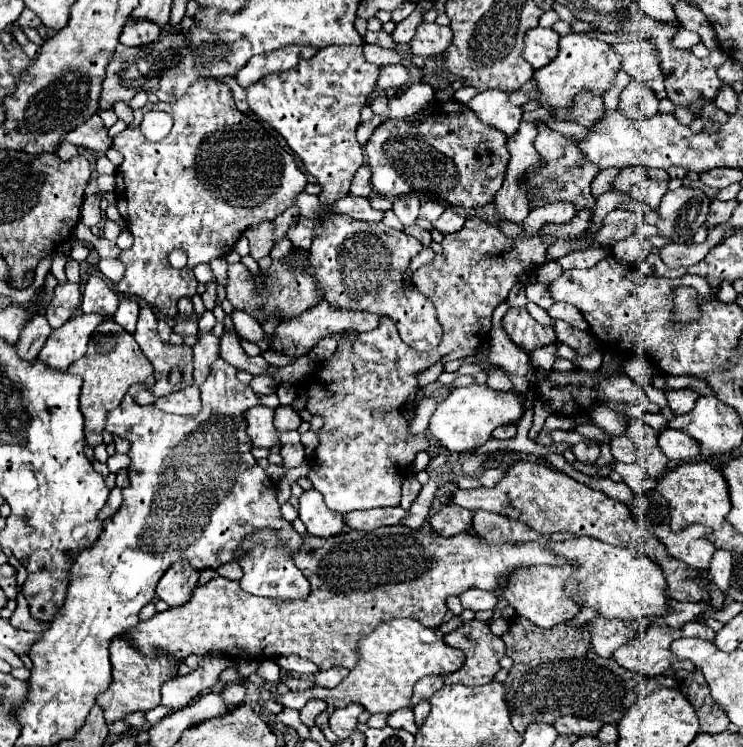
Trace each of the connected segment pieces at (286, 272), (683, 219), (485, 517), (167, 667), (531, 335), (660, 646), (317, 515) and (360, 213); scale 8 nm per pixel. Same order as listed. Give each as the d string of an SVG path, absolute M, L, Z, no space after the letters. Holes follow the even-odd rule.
M282 258L272 260L270 270L262 272L264 282L254 280L242 262L230 264L228 276L230 276L230 282L226 286L226 298L232 302L232 306L236 310L248 312L260 324L266 322L266 318L276 318L276 320L298 318L302 312L314 308L320 302L318 300L318 288L314 288L314 276L310 272L290 272L290 268L286 268L286 264L282 264ZM268 274L270 274L270 278L268 278ZM256 284L262 284L260 292L256 292L256 288L254 288Z
M680 186L674 192L666 192L658 206L658 234L674 242L690 240L694 232L706 222L708 208L710 198L702 190Z
M478 510L474 514L474 530L490 544L518 544L518 540L530 540L532 530L526 524L498 516L494 512Z
M114 638L110 644L110 662L112 662L112 684L110 688L98 696L98 704L104 710L106 722L116 722L124 720L126 714L136 712L136 710L150 710L160 704L160 688L166 680L176 676L178 660L168 658L168 656L156 656L148 658L134 650L124 638Z
M510 308L502 318L502 328L510 340L524 346L528 352L556 340L554 330L538 324L526 308Z
M690 622L690 624L684 624L680 630L674 630L674 628L666 628L666 626L656 626L656 624L650 624L640 636L636 636L634 640L626 642L622 648L618 648L614 652L614 658L618 660L620 666L628 668L628 670L634 670L634 672L640 672L640 674L646 674L646 676L660 676L664 674L666 670L670 670L674 664L676 664L676 656L670 652L670 644L678 638L686 638L686 636L698 636L698 638L706 638L706 640L714 640L716 638L716 632L712 628L708 628L704 622Z
M306 490L300 496L298 510L300 510L300 520L306 524L312 536L330 538L340 534L346 528L344 516L340 512L332 512L324 504L324 496L318 490Z
M346 196L334 204L334 210L338 214L346 214L354 220L366 220L366 222L382 222L384 212L374 210L368 202L368 198L356 198L356 196Z

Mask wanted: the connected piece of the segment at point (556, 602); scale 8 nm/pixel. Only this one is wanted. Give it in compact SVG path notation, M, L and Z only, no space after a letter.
M534 566L534 568L518 568L514 576L506 576L506 586L502 596L506 598L508 606L516 610L518 616L530 620L538 628L552 628L562 624L578 614L578 606L564 594L562 584L570 576L572 568L550 568L550 566Z

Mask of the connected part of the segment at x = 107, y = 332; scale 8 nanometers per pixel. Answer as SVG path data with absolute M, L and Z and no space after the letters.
M106 320L94 330L90 344L88 344L88 352L80 360L70 364L68 372L78 374L84 380L82 392L80 392L80 412L84 416L86 444L92 448L102 444L106 414L122 402L126 390L132 384L140 384L140 382L154 384L152 364L138 348L134 336L128 334L124 328L120 328L114 320Z

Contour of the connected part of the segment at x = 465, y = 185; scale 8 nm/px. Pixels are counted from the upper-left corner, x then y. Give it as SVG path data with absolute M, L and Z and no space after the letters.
M454 100L436 102L422 114L380 124L364 148L372 170L370 184L376 194L386 198L412 194L420 202L430 200L458 208L490 204L504 182L510 160L506 136L482 124L466 104Z

